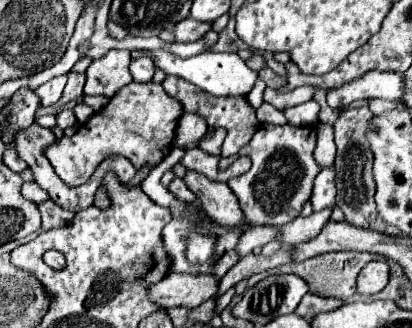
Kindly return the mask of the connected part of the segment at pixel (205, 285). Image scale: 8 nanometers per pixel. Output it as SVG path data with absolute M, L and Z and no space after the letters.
M174 274L166 276L156 284L148 284L148 298L162 308L194 308L214 296L218 280L214 276L188 276Z

